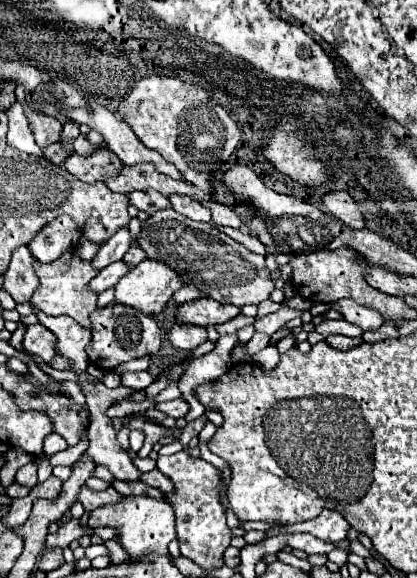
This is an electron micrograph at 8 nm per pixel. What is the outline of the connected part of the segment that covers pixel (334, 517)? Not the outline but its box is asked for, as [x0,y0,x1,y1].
[269,510,349,544]

